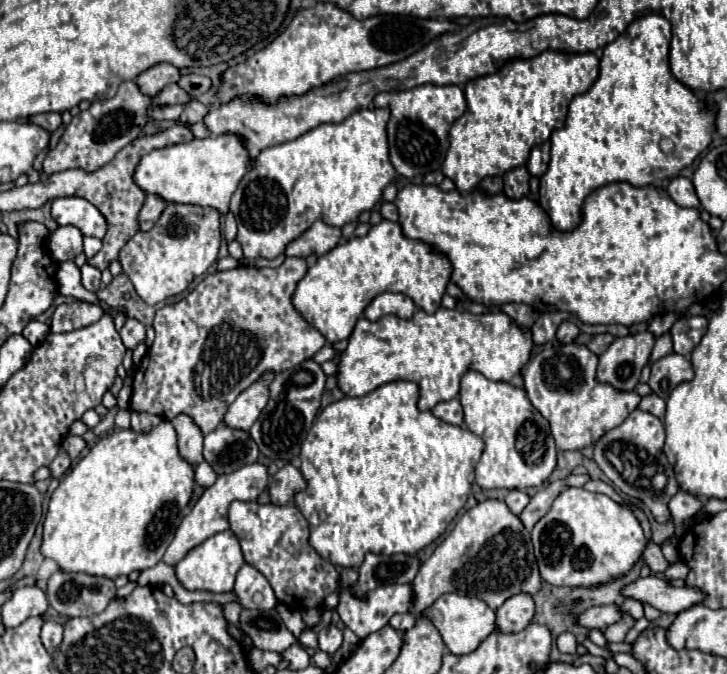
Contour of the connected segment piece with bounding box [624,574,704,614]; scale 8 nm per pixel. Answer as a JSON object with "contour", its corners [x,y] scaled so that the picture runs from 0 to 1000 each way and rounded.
{"contour":[[[900,852],[891,858],[878,858],[872,866],[861,869],[858,884],[889,893],[916,911],[935,911],[935,905],[946,905],[946,899],[957,899],[968,890],[966,875],[957,875],[955,869],[927,872],[922,864]]]}

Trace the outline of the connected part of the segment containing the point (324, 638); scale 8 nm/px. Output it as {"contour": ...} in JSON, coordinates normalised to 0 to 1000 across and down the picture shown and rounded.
{"contour":[[[448,929],[437,938],[437,961],[451,967],[451,970],[459,970],[470,955],[470,938],[462,932],[462,929]]]}

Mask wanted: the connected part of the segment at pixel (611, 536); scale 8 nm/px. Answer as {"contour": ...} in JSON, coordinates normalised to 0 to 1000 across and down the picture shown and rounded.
{"contour":[[[806,724],[776,727],[762,742],[759,757],[732,783],[732,804],[743,855],[759,869],[820,869],[842,864],[845,858],[864,852],[883,828],[883,819],[889,813],[889,795],[875,766],[864,754],[847,748],[842,739],[809,730]]]}

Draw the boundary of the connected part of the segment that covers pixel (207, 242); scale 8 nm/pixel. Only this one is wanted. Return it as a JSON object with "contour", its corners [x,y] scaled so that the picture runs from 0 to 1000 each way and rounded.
{"contour":[[[231,303],[209,341],[190,344],[171,362],[162,386],[190,439],[201,451],[215,454],[217,448],[226,448],[226,442],[250,436],[270,409],[278,409],[292,389],[300,386],[303,359],[300,312],[264,303]]]}

